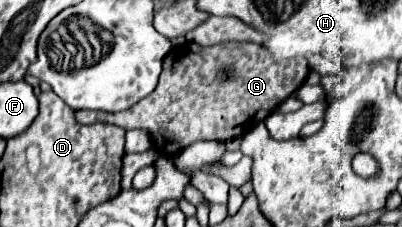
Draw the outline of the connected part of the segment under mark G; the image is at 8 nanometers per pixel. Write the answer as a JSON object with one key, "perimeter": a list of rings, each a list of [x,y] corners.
{"perimeter":[[[186,42],[182,46],[176,46],[168,52],[162,74],[158,80],[158,86],[154,92],[146,98],[142,98],[134,108],[128,108],[126,112],[90,112],[90,110],[76,110],[76,120],[80,124],[96,124],[96,122],[108,122],[116,124],[124,130],[130,128],[142,128],[152,134],[154,146],[164,156],[176,154],[176,140],[182,148],[196,140],[230,140],[238,138],[248,132],[254,124],[268,118],[288,96],[292,96],[306,80],[308,76],[308,64],[304,62],[304,72],[296,70],[294,76],[288,76],[288,70],[276,62],[272,62],[258,44],[244,44],[244,42],[224,42],[216,46],[200,46],[194,42]]]}

